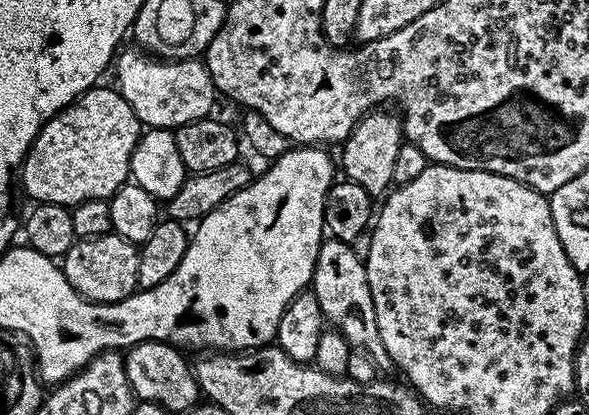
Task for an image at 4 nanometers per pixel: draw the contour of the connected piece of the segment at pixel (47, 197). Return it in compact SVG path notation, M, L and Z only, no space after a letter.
M93 86L84 95L76 97L37 133L21 168L23 187L32 195L35 203L59 203L62 207L74 208L75 204L90 199L110 200L115 190L128 182L133 149L141 134L141 124L137 113L133 113L131 103L125 101L123 94L114 86L103 86Z

